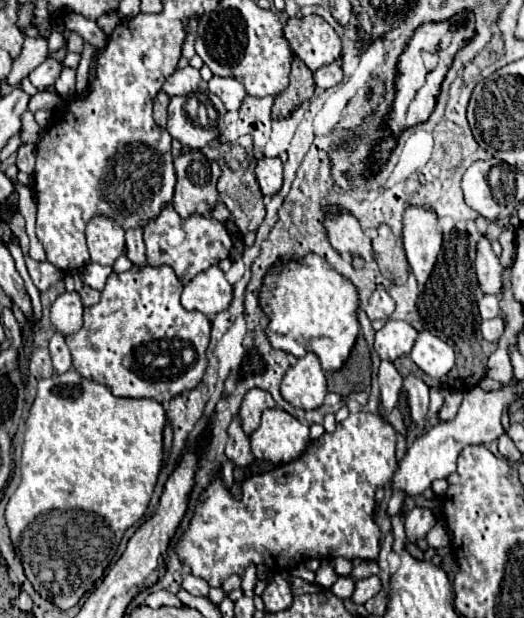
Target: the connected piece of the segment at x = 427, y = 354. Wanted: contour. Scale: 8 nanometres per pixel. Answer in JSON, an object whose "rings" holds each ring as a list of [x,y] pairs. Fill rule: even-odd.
{"rings":[[[421,331],[409,357],[433,379],[441,379],[455,365],[455,353],[451,345],[443,343],[429,331]]]}

